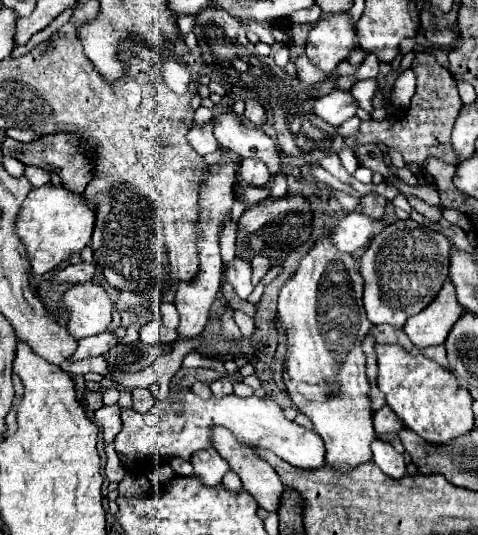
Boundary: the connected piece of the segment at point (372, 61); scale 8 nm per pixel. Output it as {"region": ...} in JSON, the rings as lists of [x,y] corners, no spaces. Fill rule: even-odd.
{"region":[[[372,53],[367,54],[364,64],[354,72],[356,80],[366,80],[376,78],[380,70],[380,60]]]}

